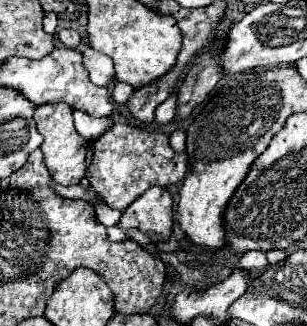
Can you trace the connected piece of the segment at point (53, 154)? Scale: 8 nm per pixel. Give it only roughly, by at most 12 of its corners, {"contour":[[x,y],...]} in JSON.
{"contour":[[66,103],[34,111],[44,163],[58,185],[86,173],[88,141]]}

